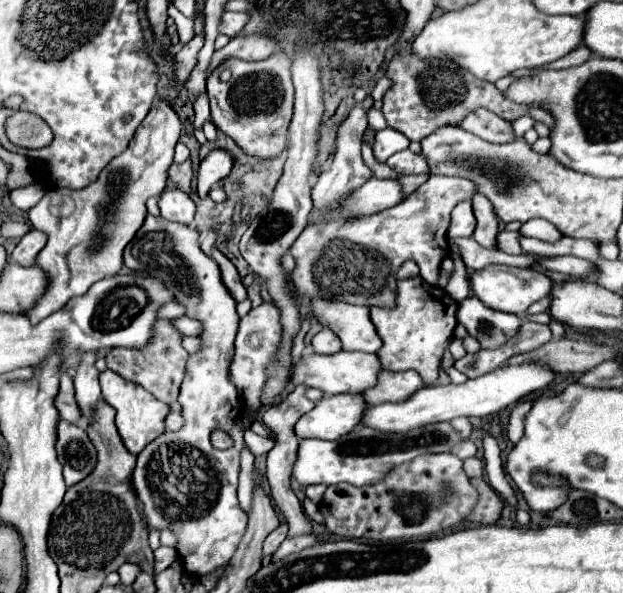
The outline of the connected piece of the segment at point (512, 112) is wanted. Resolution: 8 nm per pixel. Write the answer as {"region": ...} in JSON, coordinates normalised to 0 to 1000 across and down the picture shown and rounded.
{"region":[[[657,71],[657,78],[644,78],[621,111],[618,128],[628,135],[628,148],[618,155],[612,182],[621,209],[650,226],[657,236],[673,239],[708,212],[737,212],[737,206],[766,182],[782,182],[817,206],[843,196],[852,182],[865,182],[862,172],[827,175],[785,138],[750,138],[746,152],[746,121],[740,111],[734,111],[734,105],[669,98],[669,91],[660,88],[660,74],[663,71]]]}

